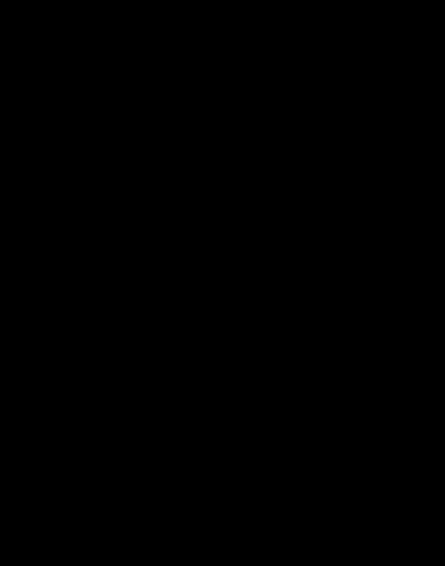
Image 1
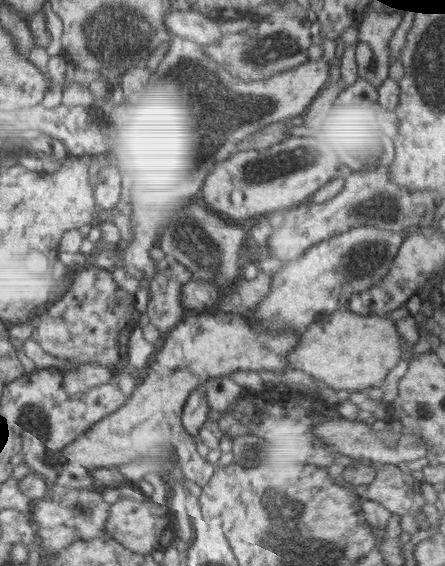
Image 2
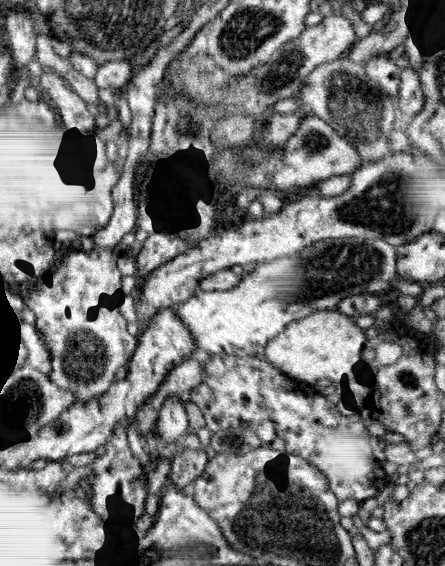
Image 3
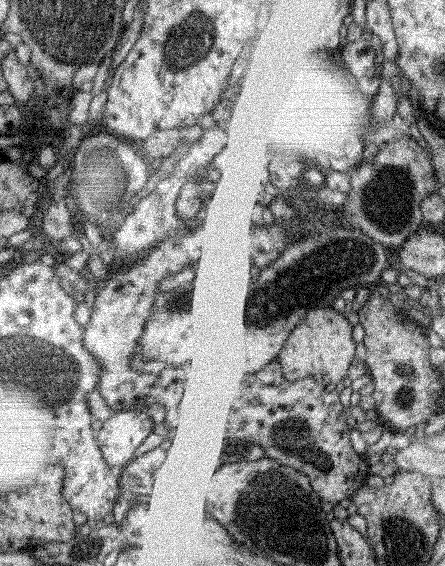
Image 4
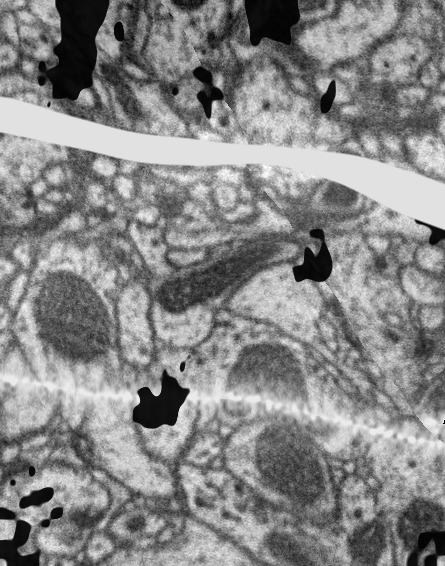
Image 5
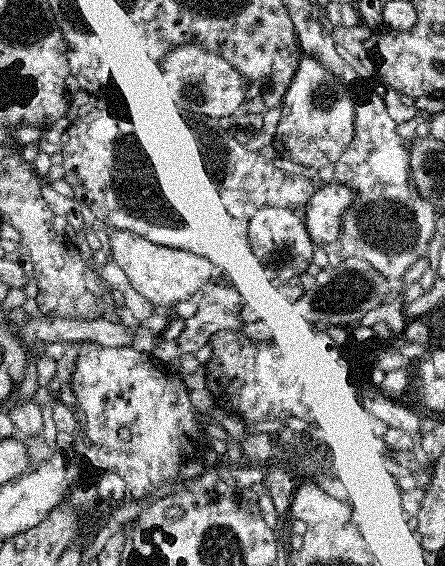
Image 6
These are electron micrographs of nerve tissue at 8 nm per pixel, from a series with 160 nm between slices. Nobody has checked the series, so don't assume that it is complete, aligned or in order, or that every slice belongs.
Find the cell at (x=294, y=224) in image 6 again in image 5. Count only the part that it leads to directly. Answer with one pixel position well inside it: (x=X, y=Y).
(x=184, y=307)

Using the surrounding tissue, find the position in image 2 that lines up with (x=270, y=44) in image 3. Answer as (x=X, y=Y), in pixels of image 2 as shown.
(x=268, y=71)

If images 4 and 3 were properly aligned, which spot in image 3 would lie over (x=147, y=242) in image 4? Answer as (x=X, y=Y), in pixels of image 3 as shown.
(x=190, y=238)

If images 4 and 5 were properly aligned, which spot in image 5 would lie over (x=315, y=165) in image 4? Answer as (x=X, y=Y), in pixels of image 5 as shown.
(x=286, y=78)

